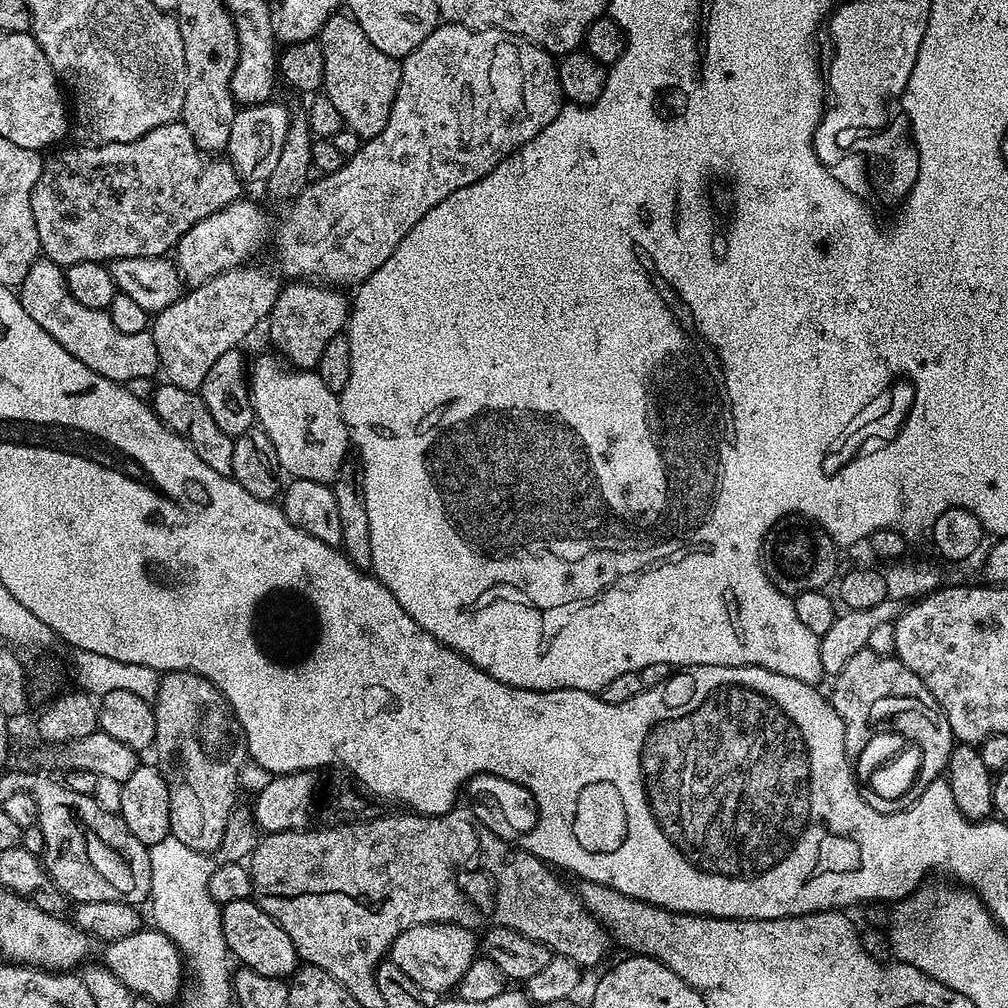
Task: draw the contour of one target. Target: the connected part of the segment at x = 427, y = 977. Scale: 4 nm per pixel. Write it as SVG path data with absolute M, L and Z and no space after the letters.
M462 924L414 926L398 934L398 938L392 943L390 959L410 978L414 978L414 982L418 982L425 993L451 993L478 956L478 936L470 929L471 927Z

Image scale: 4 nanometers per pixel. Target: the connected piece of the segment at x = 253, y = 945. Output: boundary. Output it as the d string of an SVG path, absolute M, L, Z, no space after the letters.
M249 898L223 905L222 930L226 934L229 953L237 961L240 959L239 963L243 967L258 970L258 974L288 978L301 963L290 934L286 934L286 930L282 930L282 926L278 926L278 922L270 918L270 914L263 912L255 899Z

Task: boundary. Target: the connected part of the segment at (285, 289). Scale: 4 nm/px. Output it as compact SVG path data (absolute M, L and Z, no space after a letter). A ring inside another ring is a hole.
M303 278L293 279L281 287L267 328L272 335L272 344L277 348L273 349L293 369L315 369L322 358L322 350L326 350L326 342L345 331L350 315L350 300L340 292L343 291L339 287L309 282Z

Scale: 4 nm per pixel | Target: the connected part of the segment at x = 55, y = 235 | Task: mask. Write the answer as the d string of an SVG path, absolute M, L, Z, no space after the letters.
M182 122L158 126L154 130L150 130L150 134L146 134L134 142L114 142L113 144L92 142L89 148L63 148L61 147L59 150L56 150L61 150L61 152L53 151L51 153L53 156L50 158L48 156L43 161L41 177L38 178L37 185L34 186L32 196L34 223L38 230L40 251L47 259L61 266L67 266L74 262L90 262L91 260L107 262L109 260L117 260L118 258L168 256L175 249L178 241L186 234L186 230L190 230L198 222L202 222L202 218L206 218L210 214L230 206L235 200L241 199L242 196L242 192L240 192L242 181L231 160L221 158L216 154L209 155L206 159L205 153L201 152L190 134L190 130L186 130L186 126Z

